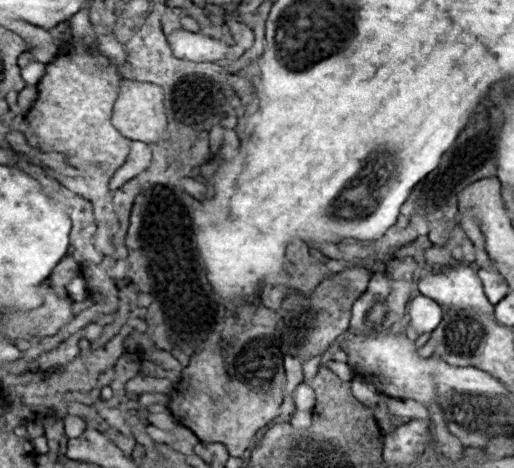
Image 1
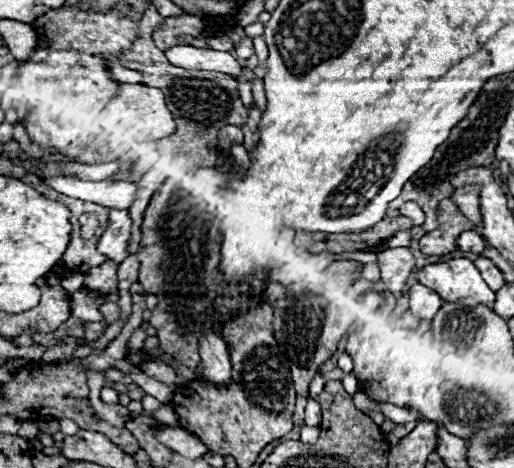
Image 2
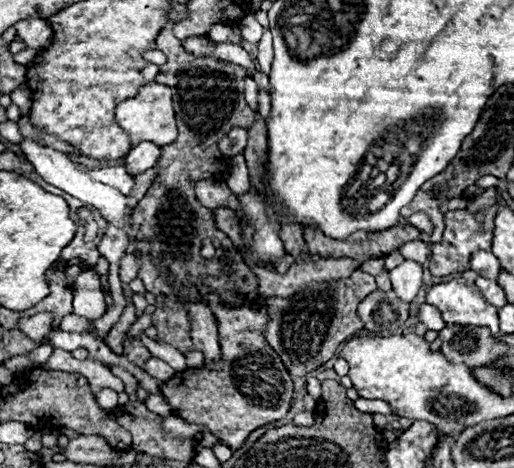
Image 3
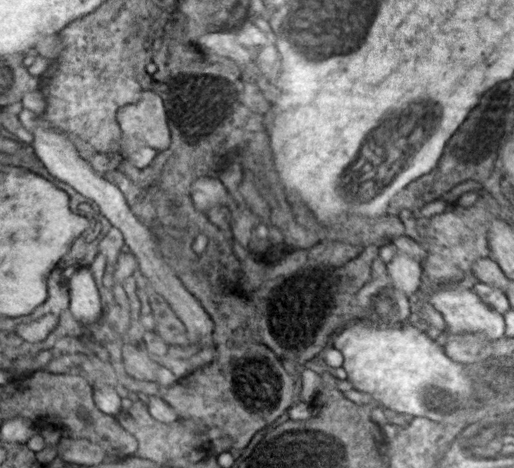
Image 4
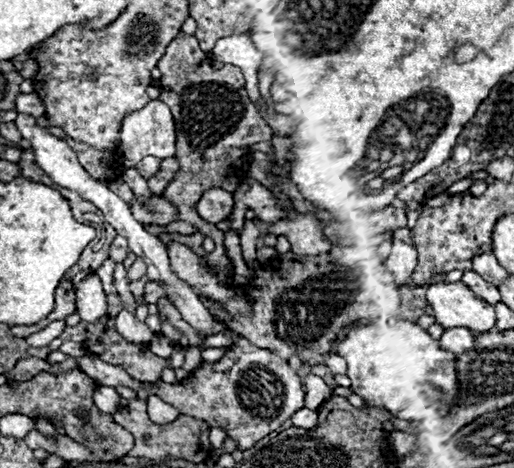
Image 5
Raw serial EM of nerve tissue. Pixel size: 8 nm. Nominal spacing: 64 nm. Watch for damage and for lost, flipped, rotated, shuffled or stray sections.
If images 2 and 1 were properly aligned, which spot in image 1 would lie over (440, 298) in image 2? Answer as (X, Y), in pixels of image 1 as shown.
(441, 310)

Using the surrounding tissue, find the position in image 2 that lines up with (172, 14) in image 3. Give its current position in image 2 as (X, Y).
(155, 30)

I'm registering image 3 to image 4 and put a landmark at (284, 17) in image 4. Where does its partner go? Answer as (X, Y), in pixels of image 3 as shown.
(279, 14)

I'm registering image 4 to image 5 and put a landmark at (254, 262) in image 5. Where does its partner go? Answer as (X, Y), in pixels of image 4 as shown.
(246, 256)

